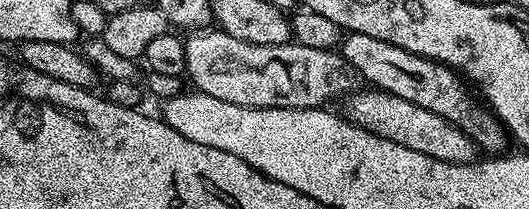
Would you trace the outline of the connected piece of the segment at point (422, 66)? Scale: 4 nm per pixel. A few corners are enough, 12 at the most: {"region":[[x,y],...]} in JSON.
{"region":[[364,33],[340,53],[371,88],[440,113],[483,152],[508,132],[454,68]]}

